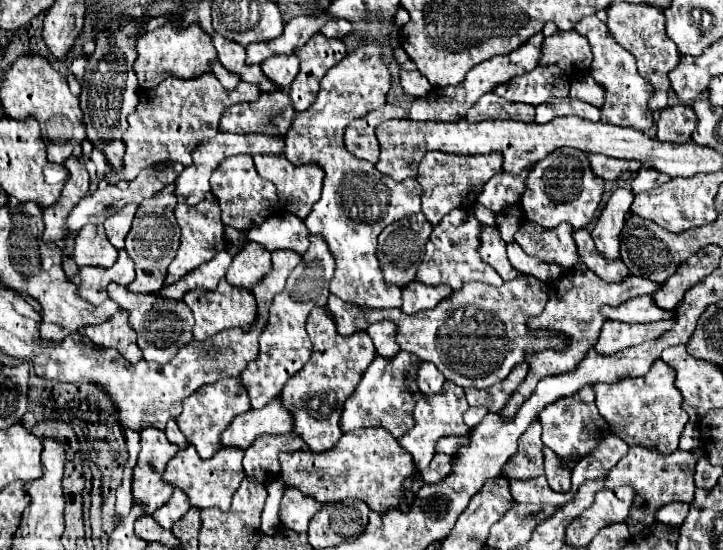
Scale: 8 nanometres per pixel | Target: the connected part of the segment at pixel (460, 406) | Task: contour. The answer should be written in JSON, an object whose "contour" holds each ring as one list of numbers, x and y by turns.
{"contour":[[451,381,445,383,443,393,439,393,435,397,423,397,423,399,419,399,419,403,415,405,415,427,407,435,403,435,403,439,399,439,399,443,403,445,403,449,411,451,411,455,413,455,415,465,419,467,419,471,423,471,429,465,429,461,433,459,433,455,435,455,435,443,441,437,447,437,447,435,463,437,463,435,469,433,469,427,463,421,463,413,467,409,469,409,469,405,467,405,463,387,459,387,459,385,451,383]]}

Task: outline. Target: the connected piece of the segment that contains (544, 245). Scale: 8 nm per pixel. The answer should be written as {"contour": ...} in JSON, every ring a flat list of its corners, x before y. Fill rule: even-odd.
{"contour":[[527,221,517,231,515,243,519,243,527,255,537,257,543,263,561,265,563,269,571,269,579,259,573,241,573,227,567,223,561,223,553,229,545,229,537,223]]}

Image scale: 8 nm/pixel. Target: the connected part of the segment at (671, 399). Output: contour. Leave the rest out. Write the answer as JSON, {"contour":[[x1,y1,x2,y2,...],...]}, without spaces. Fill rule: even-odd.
{"contour":[[657,359,651,371,643,377,623,379,619,383,595,383,597,407,599,413,611,423,613,435,627,441,627,445,649,445,657,447,661,453,671,453,679,447,679,437,685,423,689,421,687,413,681,409,681,395,675,387,675,369]]}

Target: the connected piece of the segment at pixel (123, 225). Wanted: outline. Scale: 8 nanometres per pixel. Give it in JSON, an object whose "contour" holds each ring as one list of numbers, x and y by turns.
{"contour":[[131,203,131,205,125,205,121,211,117,211,115,215,111,215,105,221,105,233,107,233,107,239,113,243,113,247,117,247,117,249,125,247,125,237,131,229,135,211,137,211,137,205]]}

